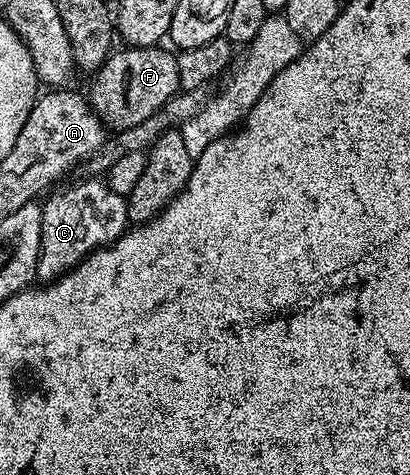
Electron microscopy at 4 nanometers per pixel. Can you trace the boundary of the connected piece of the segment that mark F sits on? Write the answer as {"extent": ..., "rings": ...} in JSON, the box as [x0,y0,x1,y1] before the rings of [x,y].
{"extent":[86,46,181,132],"rings":[[[167,46],[129,47],[113,50],[95,72],[92,92],[86,98],[96,110],[105,128],[113,132],[133,129],[166,105],[181,90],[178,81],[178,61]]]}

